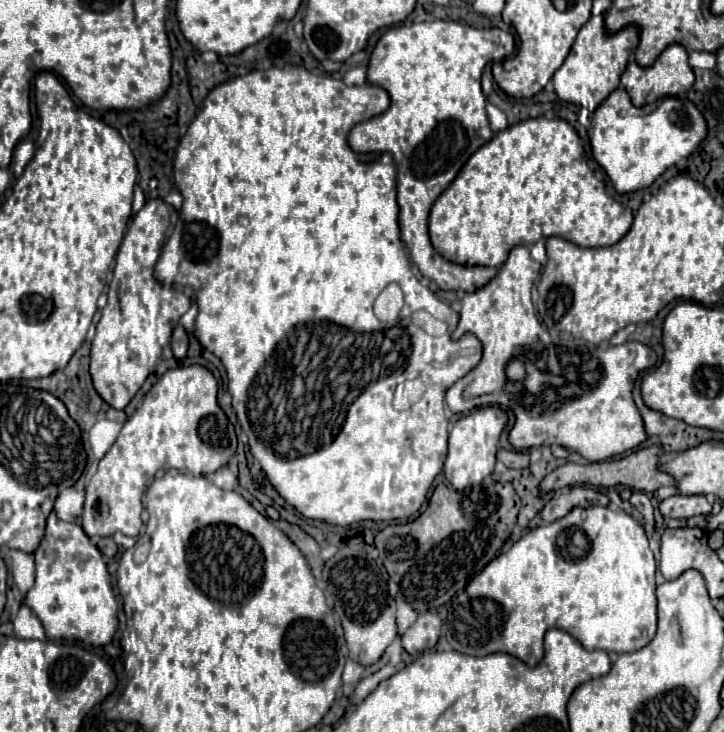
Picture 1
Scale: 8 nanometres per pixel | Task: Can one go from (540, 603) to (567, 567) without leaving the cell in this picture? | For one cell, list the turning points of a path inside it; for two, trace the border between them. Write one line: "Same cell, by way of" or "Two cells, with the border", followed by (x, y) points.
Same cell, by way of (563, 580)

